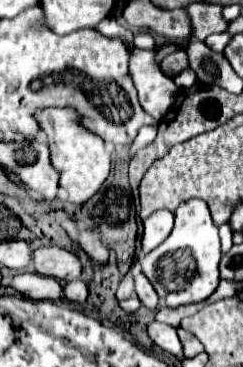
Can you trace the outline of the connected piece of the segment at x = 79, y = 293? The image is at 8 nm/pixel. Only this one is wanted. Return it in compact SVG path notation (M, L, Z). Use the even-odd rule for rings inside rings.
M76 279L76 281L70 281L64 285L62 289L62 295L72 301L72 303L84 303L86 301L86 295L88 295L88 287L84 281Z

